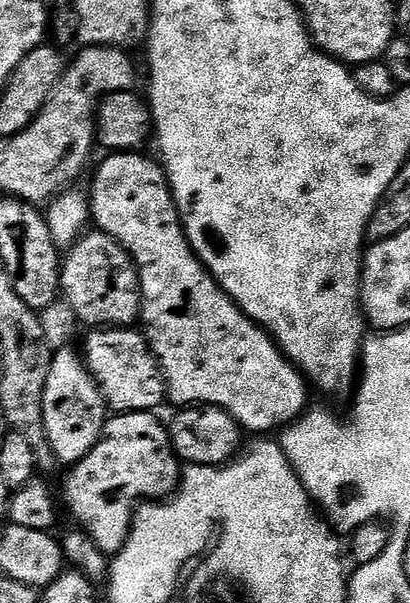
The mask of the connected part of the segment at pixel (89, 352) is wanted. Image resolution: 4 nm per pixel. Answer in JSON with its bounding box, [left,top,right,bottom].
[84,327,167,414]

